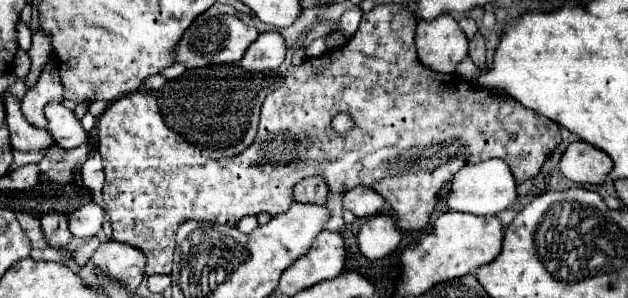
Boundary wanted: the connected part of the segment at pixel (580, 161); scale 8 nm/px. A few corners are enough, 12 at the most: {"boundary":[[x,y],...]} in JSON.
{"boundary":[[586,141],[560,157],[560,171],[576,183],[602,183],[610,157]]}

